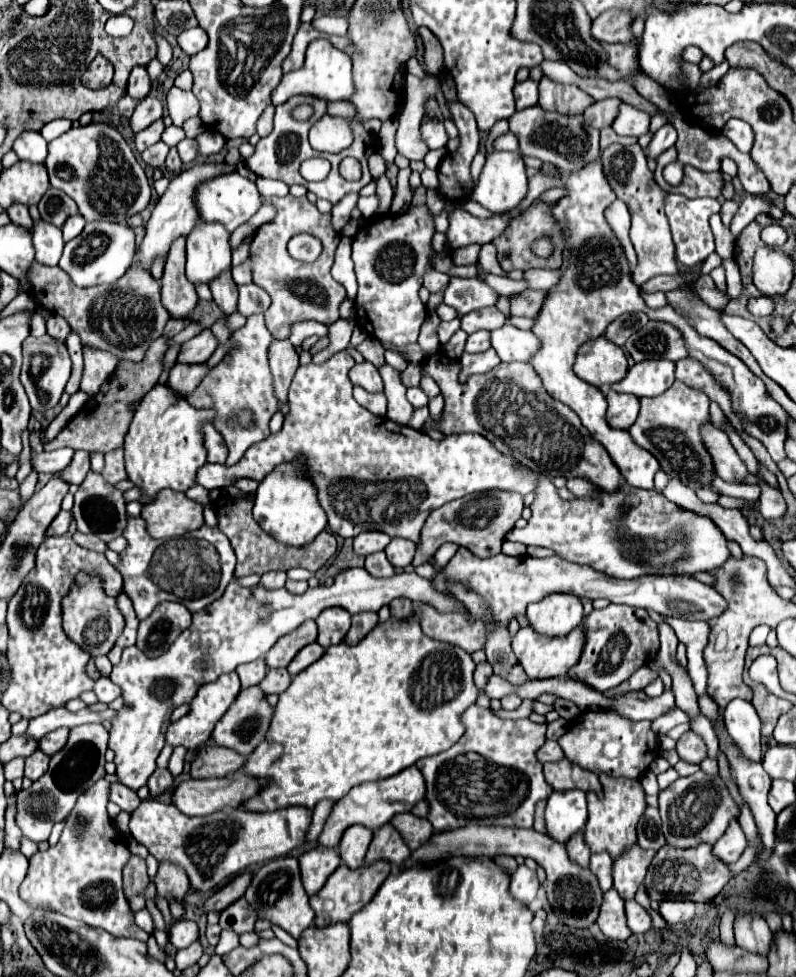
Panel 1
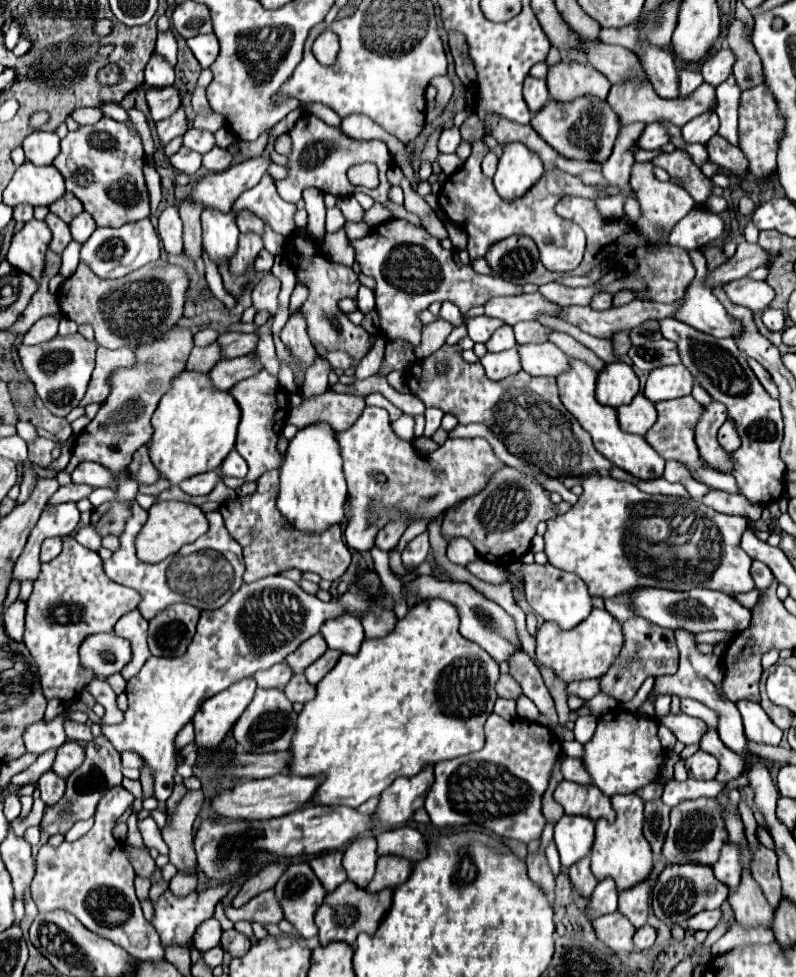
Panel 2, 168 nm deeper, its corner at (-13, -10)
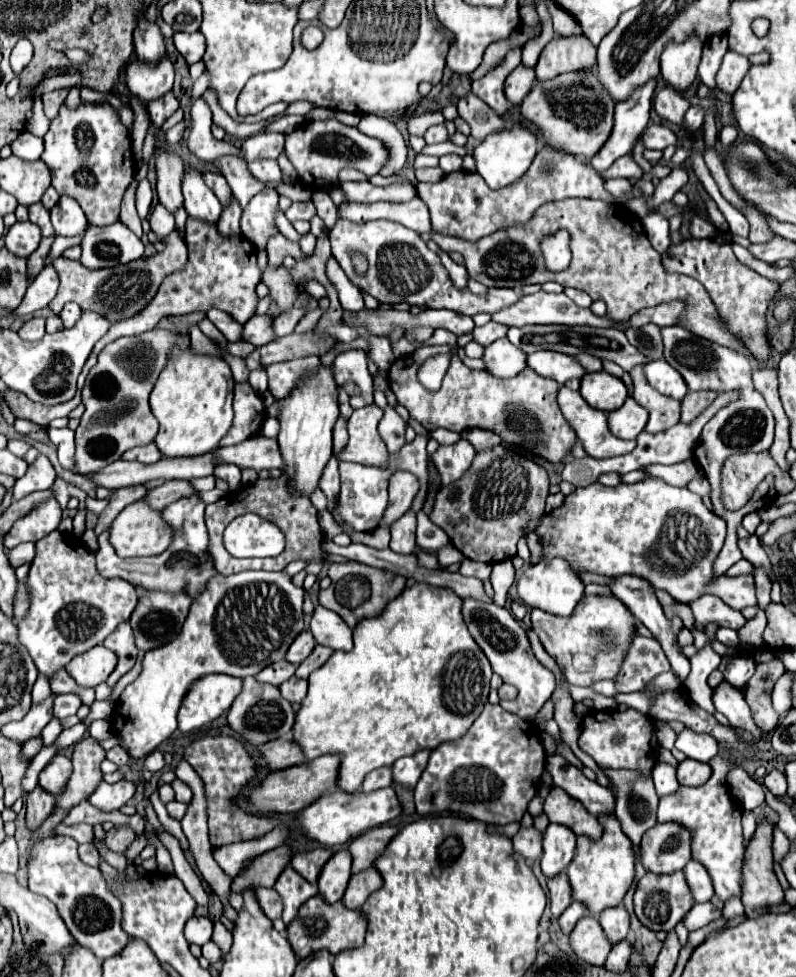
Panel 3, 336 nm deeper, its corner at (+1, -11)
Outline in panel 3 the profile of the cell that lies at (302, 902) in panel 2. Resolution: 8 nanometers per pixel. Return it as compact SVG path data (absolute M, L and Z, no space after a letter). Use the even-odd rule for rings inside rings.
M290 865L280 873L274 889L280 893L282 901L284 901L284 913L282 913L282 919L284 923L288 925L296 913L298 913L298 907L308 901L310 897L318 895L318 887L314 883L308 883L300 873L296 873Z

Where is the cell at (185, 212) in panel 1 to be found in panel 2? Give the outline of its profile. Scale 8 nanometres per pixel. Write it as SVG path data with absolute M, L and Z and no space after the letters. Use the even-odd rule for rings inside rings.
M250 158L238 166L230 166L224 172L206 174L200 182L194 184L190 200L196 202L202 210L230 212L232 202L248 188L256 186L266 174L270 158Z

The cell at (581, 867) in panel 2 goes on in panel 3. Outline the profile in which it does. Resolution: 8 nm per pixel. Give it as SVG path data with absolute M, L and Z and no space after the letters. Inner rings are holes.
M566 873L548 879L548 889L550 889L550 911L554 917L560 917L564 909L572 903L572 893L570 893L572 889Z

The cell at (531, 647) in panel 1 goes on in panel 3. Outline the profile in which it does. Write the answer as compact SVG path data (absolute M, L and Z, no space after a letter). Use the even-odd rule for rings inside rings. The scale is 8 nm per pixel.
M584 595L568 617L556 617L546 611L532 611L532 629L540 637L544 649L556 659L558 667L564 671L566 681L570 685L590 687L596 681L614 679L614 675L618 675L622 659L626 657L626 651L630 647L630 639L636 635L636 619L632 611L624 607L624 603L614 595Z

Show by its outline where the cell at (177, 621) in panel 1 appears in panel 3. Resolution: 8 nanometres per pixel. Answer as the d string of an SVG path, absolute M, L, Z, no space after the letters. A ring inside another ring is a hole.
M138 589L138 597L140 597L138 605L130 617L130 625L132 625L134 637L136 637L136 647L142 651L148 651L148 649L160 647L162 643L172 641L178 635L186 615L188 615L188 609L192 605L190 595L166 595L166 591L142 591L142 589Z

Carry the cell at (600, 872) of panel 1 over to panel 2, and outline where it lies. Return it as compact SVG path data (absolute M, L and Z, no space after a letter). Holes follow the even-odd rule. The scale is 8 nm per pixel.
M604 878L598 882L596 890L590 896L590 904L586 908L586 916L590 920L602 916L602 914L610 914L618 910L618 890L616 890L616 882L612 882L612 878Z

